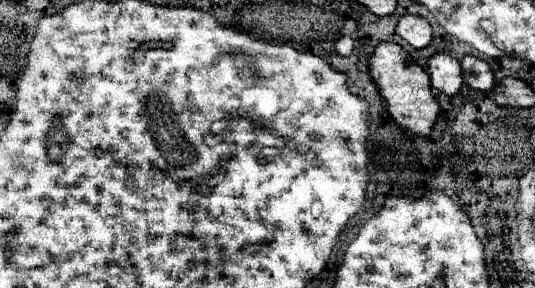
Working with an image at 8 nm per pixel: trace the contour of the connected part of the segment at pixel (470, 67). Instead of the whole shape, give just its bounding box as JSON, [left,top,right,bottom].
[461,55,495,91]

